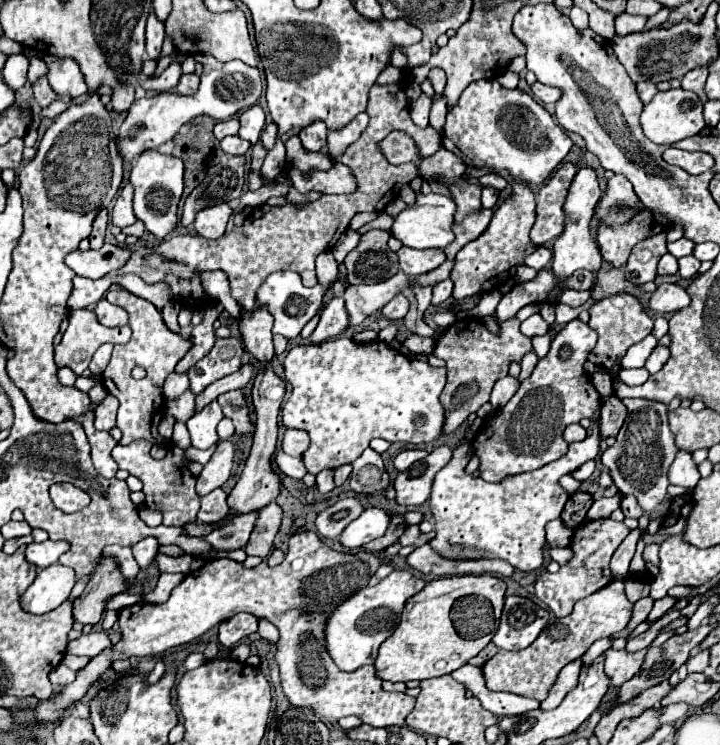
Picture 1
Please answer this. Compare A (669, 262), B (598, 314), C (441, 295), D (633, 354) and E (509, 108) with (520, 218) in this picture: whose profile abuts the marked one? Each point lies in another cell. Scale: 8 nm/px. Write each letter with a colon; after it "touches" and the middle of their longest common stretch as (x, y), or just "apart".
A: apart
B: apart
C: touches (452, 287)
D: apart
E: touches (515, 176)

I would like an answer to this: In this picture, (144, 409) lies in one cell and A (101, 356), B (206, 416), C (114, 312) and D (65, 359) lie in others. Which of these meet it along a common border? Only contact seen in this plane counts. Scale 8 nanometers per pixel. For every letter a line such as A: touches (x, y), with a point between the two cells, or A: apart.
A: touches (109, 359)
B: apart
C: touches (119, 306)
D: touches (129, 337)

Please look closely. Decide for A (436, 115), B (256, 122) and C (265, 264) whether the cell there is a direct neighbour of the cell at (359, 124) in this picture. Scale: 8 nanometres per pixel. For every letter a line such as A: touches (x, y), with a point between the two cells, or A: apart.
A: apart
B: apart
C: touches (357, 137)

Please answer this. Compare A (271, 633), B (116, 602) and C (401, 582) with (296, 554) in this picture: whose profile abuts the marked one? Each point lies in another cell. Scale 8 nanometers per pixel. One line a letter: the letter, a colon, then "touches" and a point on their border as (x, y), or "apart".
A: touches (275, 626)
B: touches (131, 605)
C: touches (324, 638)

